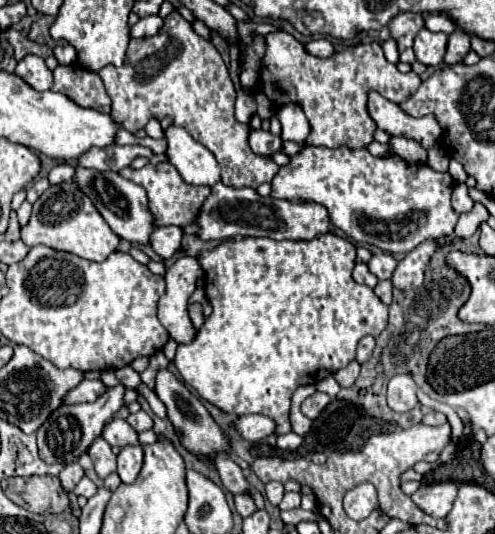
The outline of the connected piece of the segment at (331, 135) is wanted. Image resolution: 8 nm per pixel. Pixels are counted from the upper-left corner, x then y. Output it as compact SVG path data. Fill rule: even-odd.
M277 31L277 33L267 35L267 53L263 57L261 71L259 71L259 89L275 103L275 107L281 107L285 103L299 103L303 107L303 111L311 123L311 133L309 133L307 145L323 145L323 147L331 147L331 149L341 147L341 145L347 145L351 149L361 149L373 141L373 131L377 129L377 125L373 123L373 119L367 113L367 91L369 89L379 91L385 99L389 99L393 103L401 103L401 101L409 99L419 89L419 85L421 85L419 75L399 73L397 67L385 59L383 49L377 41L347 47L347 49L331 55L331 59L319 59L319 57L309 55L303 49L303 45L287 31Z

